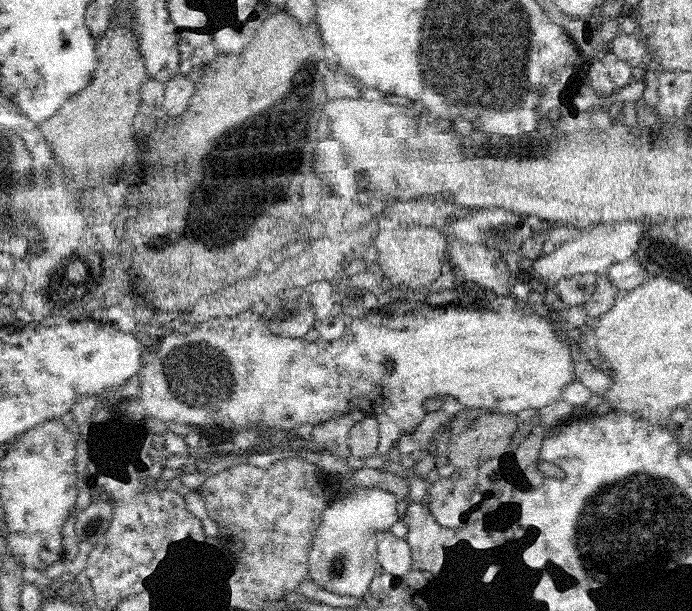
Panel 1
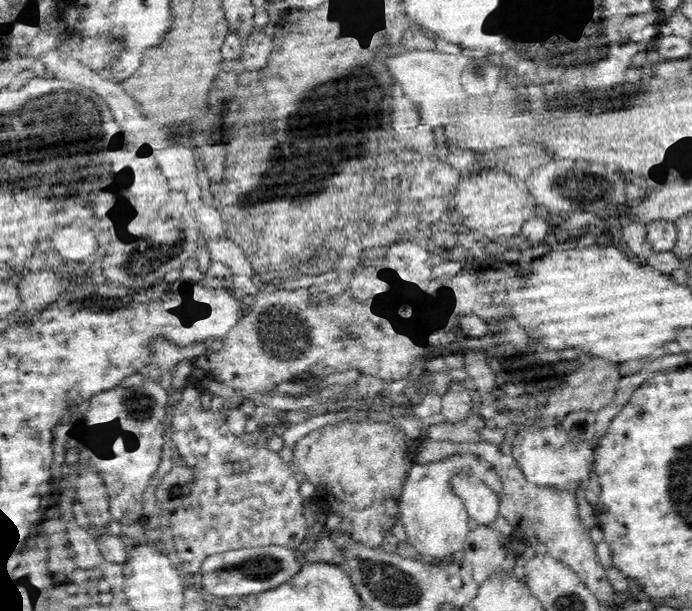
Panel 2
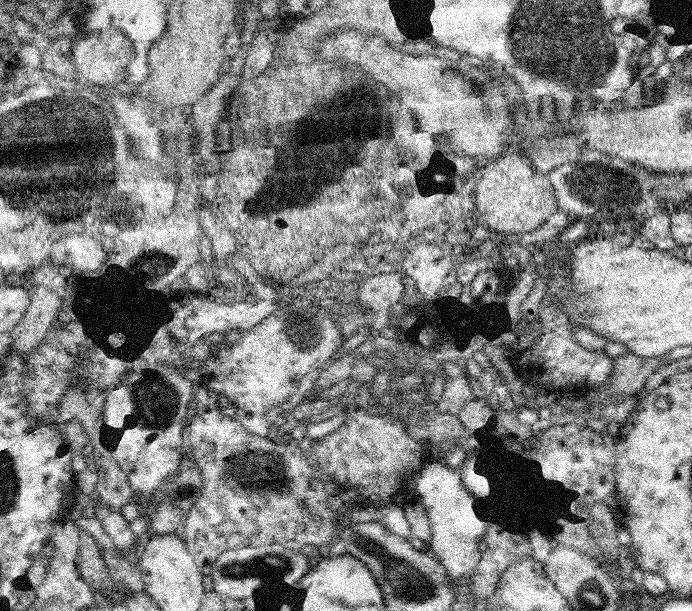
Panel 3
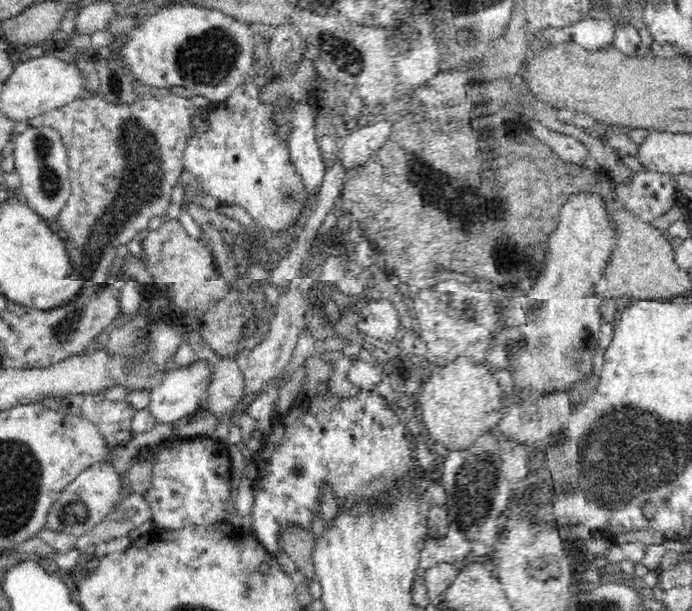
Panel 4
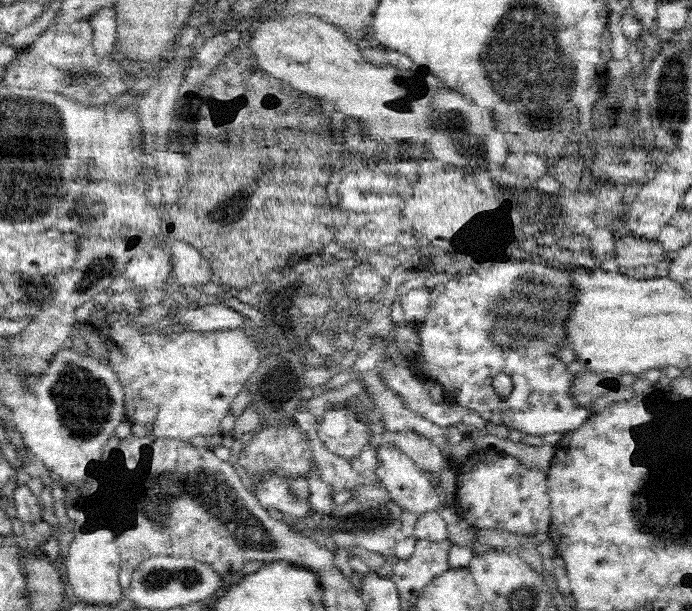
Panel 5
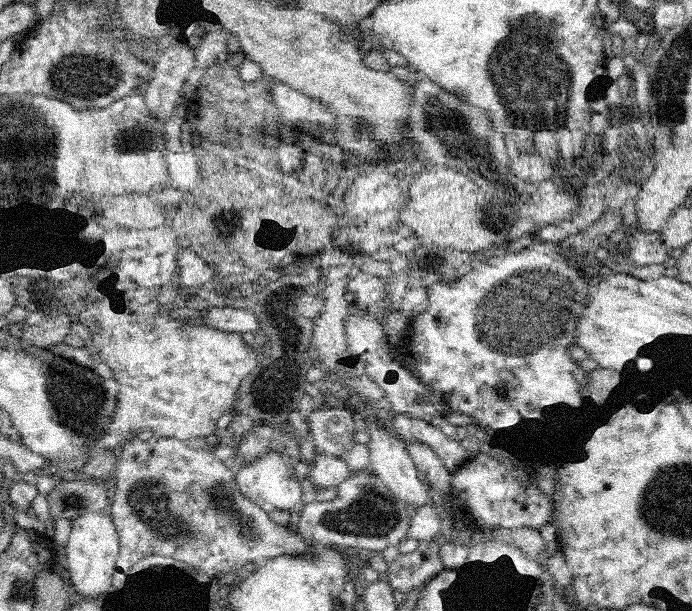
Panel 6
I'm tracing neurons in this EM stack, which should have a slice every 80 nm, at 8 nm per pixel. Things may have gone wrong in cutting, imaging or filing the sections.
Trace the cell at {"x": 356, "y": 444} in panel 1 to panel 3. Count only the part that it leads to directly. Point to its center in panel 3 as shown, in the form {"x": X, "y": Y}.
{"x": 477, "y": 414}

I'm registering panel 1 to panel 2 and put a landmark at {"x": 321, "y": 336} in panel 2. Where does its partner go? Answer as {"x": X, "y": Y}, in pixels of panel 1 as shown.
{"x": 234, "y": 379}

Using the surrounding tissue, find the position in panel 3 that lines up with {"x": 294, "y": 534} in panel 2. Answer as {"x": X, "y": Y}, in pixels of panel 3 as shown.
{"x": 315, "y": 531}

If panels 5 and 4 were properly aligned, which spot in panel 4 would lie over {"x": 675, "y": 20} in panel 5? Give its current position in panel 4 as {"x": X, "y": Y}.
{"x": 676, "y": 601}

